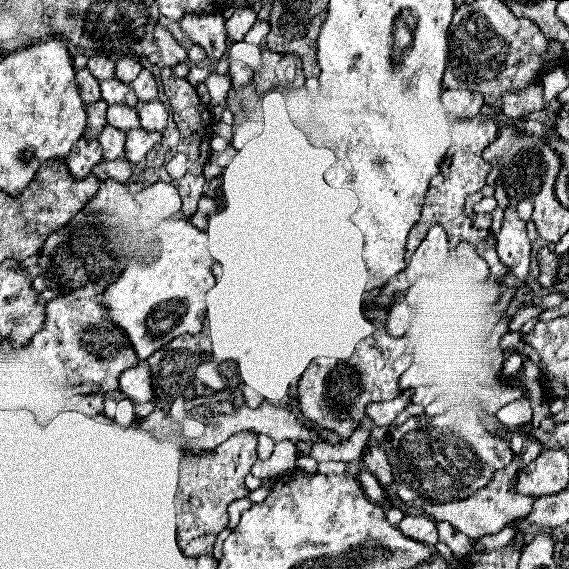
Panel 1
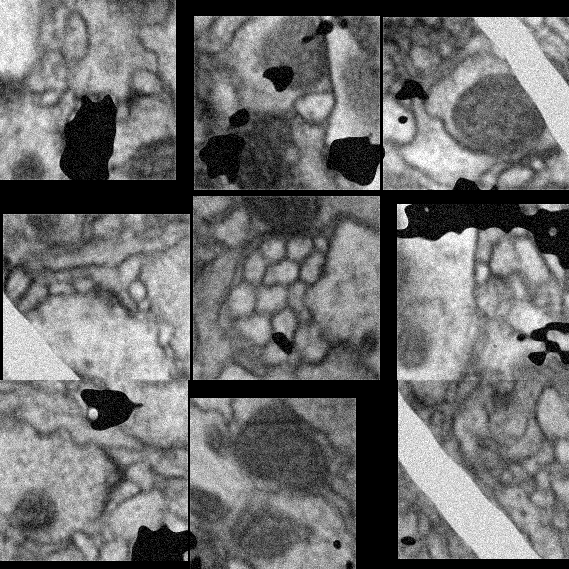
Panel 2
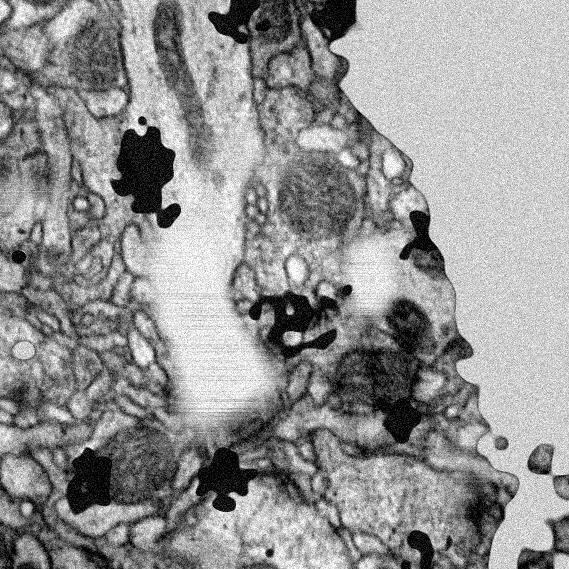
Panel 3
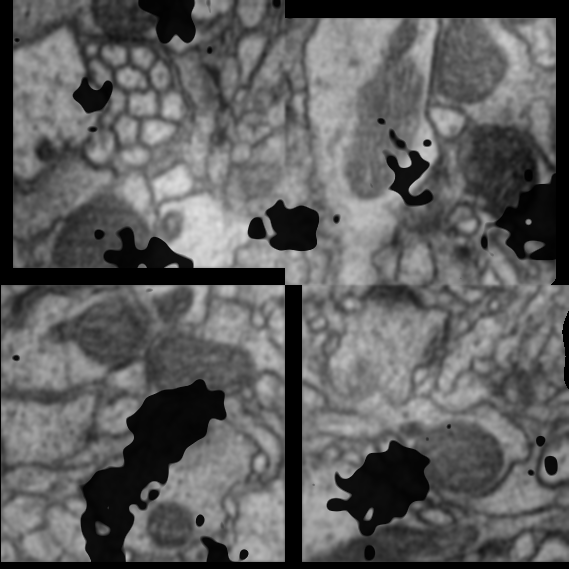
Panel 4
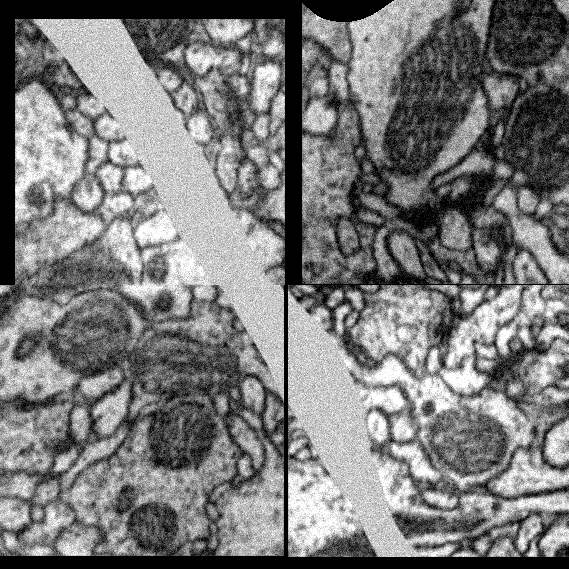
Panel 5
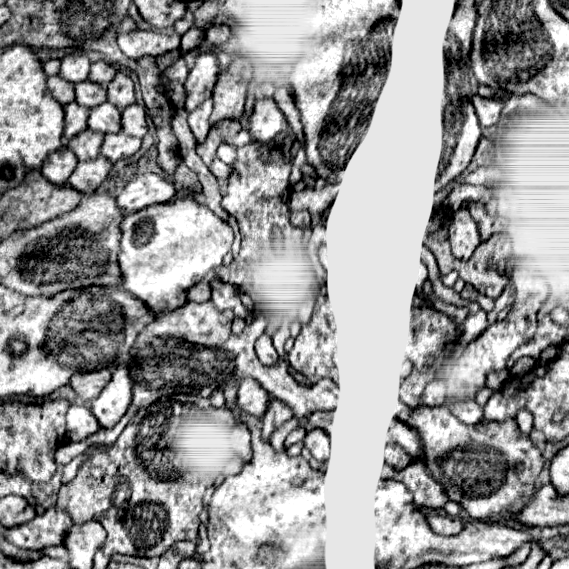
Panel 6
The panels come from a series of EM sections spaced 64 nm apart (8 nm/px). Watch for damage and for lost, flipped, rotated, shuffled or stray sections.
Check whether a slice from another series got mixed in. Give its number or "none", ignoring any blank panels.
none

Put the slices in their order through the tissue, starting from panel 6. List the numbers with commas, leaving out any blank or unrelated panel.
6, 5, 4, 2, 1, 3

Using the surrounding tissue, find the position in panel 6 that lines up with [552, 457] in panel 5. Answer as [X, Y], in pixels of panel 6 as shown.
[560, 485]

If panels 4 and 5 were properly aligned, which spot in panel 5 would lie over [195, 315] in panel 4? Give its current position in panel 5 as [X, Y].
[180, 317]

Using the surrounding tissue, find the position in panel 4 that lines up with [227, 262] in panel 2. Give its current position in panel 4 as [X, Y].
[186, 67]

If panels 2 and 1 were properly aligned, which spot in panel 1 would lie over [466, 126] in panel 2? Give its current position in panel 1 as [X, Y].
[470, 477]

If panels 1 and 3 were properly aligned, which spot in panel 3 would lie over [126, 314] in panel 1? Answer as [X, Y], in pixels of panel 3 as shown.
[442, 314]

